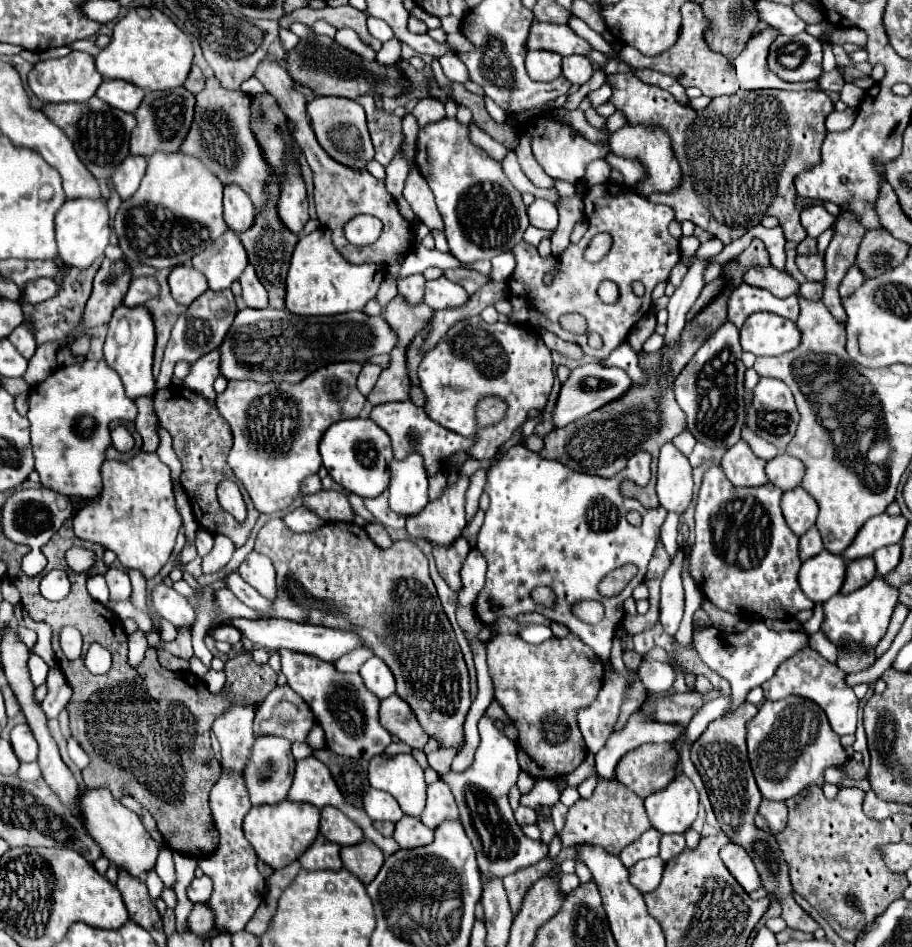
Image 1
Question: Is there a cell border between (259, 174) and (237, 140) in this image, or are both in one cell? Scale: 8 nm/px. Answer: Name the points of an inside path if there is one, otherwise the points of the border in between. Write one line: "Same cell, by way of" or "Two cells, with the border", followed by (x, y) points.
Same cell, by way of (250, 156)

